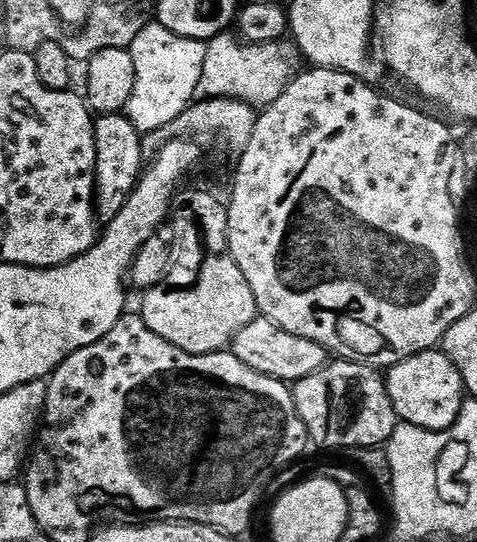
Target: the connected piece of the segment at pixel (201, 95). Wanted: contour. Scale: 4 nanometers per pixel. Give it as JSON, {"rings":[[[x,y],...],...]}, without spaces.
{"rings":[[[227,30],[207,41],[205,63],[200,82],[194,91],[194,101],[210,101],[232,97],[255,108],[265,108],[284,92],[301,69],[302,55],[298,45],[284,38],[268,43],[251,44]]]}

